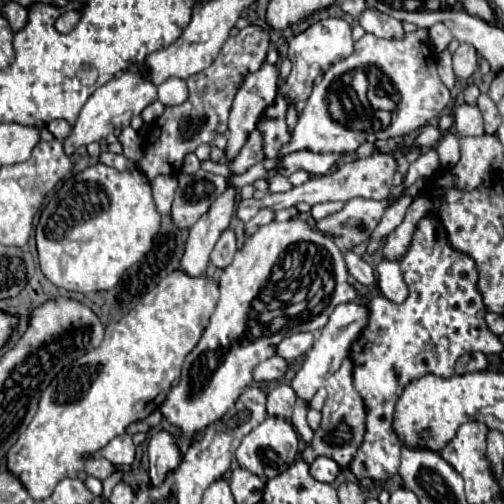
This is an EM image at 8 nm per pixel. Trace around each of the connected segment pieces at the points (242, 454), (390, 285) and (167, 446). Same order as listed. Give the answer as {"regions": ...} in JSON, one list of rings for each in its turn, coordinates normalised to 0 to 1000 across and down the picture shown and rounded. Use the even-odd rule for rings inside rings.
{"regions":[[[[528,827],[528,835],[500,851],[468,891],[468,915],[476,919],[476,927],[512,942],[520,954],[532,954],[552,938],[563,938],[583,919],[587,903],[591,903],[591,859],[560,827]]],[[[758,514],[750,526],[750,569],[762,581],[766,593],[782,601],[798,601],[810,589],[810,569],[802,562],[802,550],[794,542],[790,518],[766,518]]],[[[313,855],[294,875],[298,907],[298,958],[317,962],[329,950],[329,938],[345,935],[357,923],[357,895],[345,867],[329,855]]]]}

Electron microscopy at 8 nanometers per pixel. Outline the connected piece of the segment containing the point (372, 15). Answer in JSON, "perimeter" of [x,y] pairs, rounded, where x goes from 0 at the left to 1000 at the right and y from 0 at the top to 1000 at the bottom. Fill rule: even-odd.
{"perimeter":[[[726,18],[714,30],[714,50],[722,54],[726,65],[738,65],[738,69],[762,73],[762,77],[798,77],[806,69],[794,42],[786,42],[774,30],[762,30],[746,18]]]}

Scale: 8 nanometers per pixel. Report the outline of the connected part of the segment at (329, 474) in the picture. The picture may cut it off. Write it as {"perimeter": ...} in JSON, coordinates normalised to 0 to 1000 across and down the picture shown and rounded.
{"perimeter":[[[631,907],[615,923],[615,942],[627,954],[639,954],[639,958],[659,958],[671,938],[675,938],[675,927],[659,911],[651,911],[651,907]]]}

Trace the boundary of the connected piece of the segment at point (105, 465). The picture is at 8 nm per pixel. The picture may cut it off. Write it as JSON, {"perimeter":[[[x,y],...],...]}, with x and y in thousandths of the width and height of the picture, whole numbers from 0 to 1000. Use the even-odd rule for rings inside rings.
{"perimeter":[[[175,911],[171,915],[171,923],[167,923],[167,935],[175,938],[175,942],[187,942],[190,950],[198,950],[198,954],[206,954],[222,935],[226,935],[226,923],[218,919],[218,915],[210,915],[210,911]]]}

